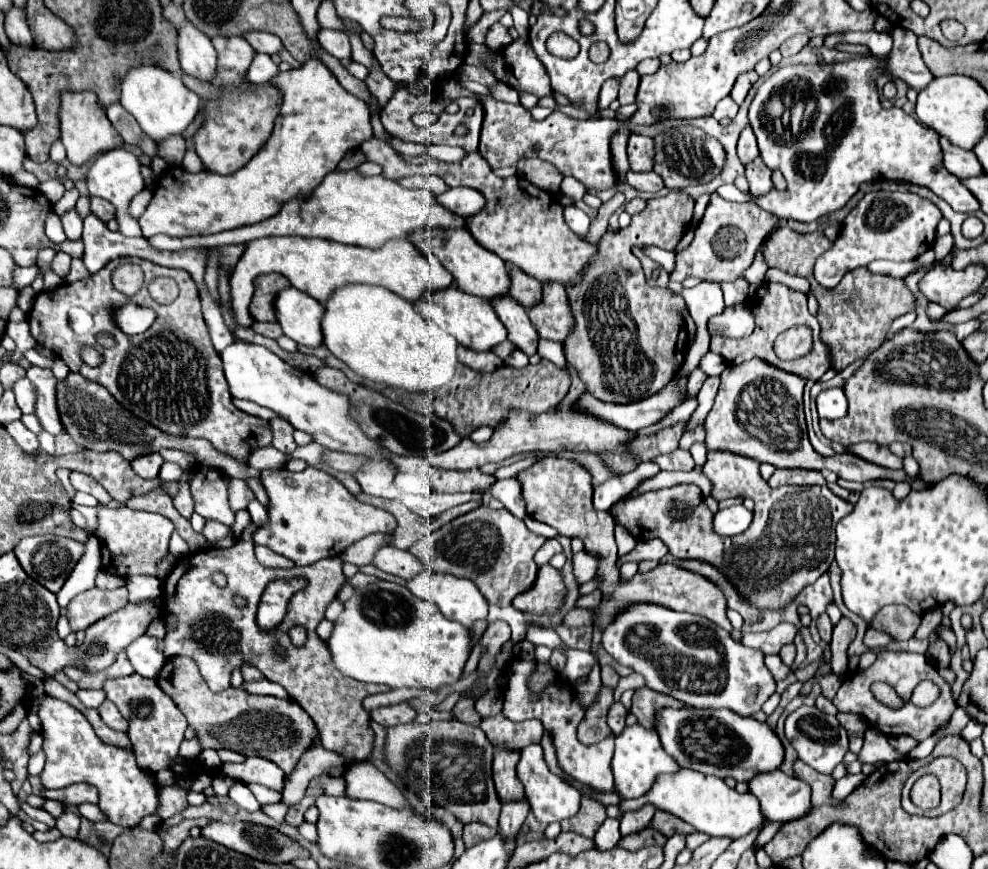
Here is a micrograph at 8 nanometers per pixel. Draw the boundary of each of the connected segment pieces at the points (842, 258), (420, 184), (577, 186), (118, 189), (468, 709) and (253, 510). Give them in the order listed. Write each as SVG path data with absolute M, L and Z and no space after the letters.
M885 190L869 192L843 220L841 232L833 246L817 258L815 280L825 288L833 288L839 284L845 272L859 266L867 266L873 260L915 260L933 246L935 228L941 218L941 210L931 200L921 198L919 194Z
M409 176L409 178L401 178L399 184L405 188L425 188L435 196L449 190L449 186L439 176Z
M564 177L561 185L560 185L561 192L570 197L574 203L583 199L583 196L586 193L586 188L573 177Z
M115 148L115 150L109 150L109 152L101 154L101 156L95 160L95 164L91 166L91 170L89 170L87 186L89 186L91 196L105 198L105 200L109 200L109 202L117 208L119 232L121 232L123 236L143 236L137 220L133 220L133 218L127 216L129 200L145 188L143 176L141 176L141 172L139 172L139 160L137 160L137 156L135 156L133 152L129 152L129 150L125 150L125 148Z
M461 698L461 700L457 702L457 706L453 708L455 718L461 720L461 722L469 722L469 724L475 724L475 726L477 726L481 720L479 720L479 716L477 716L473 704L475 704L475 702L469 700L469 698Z
M251 500L249 506L247 506L247 510L249 510L251 520L253 520L253 524L255 524L257 528L261 528L261 524L265 524L265 520L269 520L269 518L267 518L267 510L265 510L257 500Z

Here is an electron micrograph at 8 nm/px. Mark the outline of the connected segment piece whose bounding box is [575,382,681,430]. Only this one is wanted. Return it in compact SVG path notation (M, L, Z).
M673 382L667 384L667 388L663 388L661 392L645 400L639 400L637 404L601 404L601 400L597 400L587 390L575 402L581 414L593 416L597 420L603 420L607 424L613 424L625 430L639 430L639 428L651 426L679 404L681 404L681 396L673 386Z

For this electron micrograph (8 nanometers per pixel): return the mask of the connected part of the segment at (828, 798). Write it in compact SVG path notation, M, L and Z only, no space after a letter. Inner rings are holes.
M801 760L795 762L795 776L805 780L811 790L813 790L813 796L811 796L811 804L813 806L821 806L821 804L843 804L843 800L835 800L833 798L833 786L835 786L835 778L831 774L821 774L817 770L813 770L811 766L803 764Z

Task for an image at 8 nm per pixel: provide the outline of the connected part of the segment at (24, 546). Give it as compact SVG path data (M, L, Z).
M31 536L23 538L13 552L33 580L57 592L83 556L85 544L57 536Z

